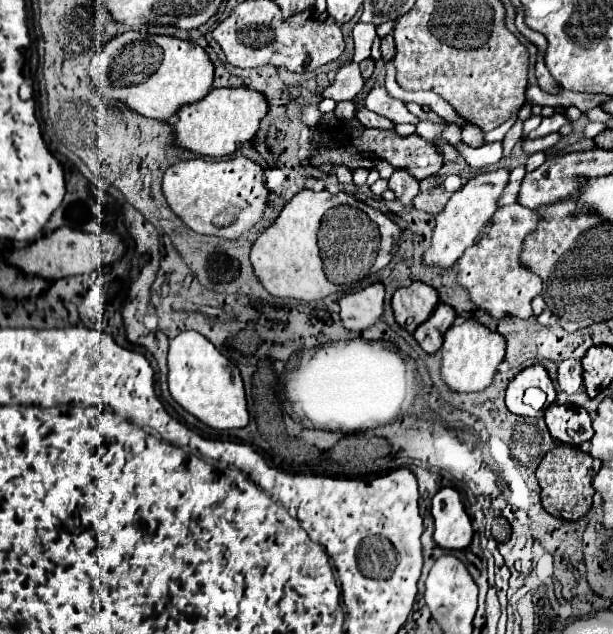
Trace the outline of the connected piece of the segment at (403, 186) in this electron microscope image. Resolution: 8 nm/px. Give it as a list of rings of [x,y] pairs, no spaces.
[[[393,171],[393,175],[389,177],[389,189],[397,195],[397,199],[403,205],[411,205],[413,197],[419,191],[419,183],[417,179],[413,179],[413,175],[409,175],[407,171]]]

